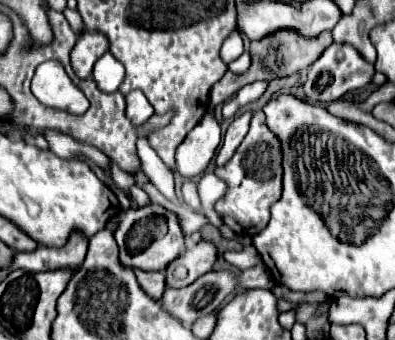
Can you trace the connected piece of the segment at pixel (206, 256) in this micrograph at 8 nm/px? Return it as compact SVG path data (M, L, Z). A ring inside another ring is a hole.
M201 240L195 246L187 248L173 264L169 264L169 268L167 268L167 286L173 284L177 288L177 286L191 284L193 280L197 280L205 272L213 270L215 262L217 262L217 248L215 248L215 244L207 242L207 240ZM177 266L187 268L187 276L185 278L177 278L175 276L175 268Z

